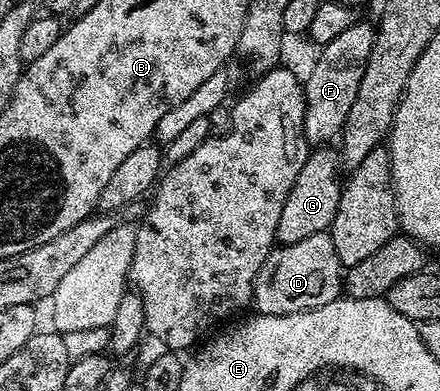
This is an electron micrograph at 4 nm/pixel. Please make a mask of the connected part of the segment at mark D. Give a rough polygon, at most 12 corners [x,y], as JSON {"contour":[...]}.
{"contour":[[324,231],[274,246],[253,279],[258,315],[335,301],[343,268]]}

